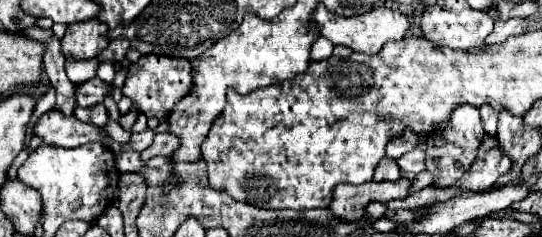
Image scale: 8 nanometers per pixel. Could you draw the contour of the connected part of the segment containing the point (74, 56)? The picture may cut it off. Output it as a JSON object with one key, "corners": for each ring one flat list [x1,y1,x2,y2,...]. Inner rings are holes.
{"corners":[[96,18,68,26,62,38,62,54,70,60,92,60,108,46,108,26]]}

